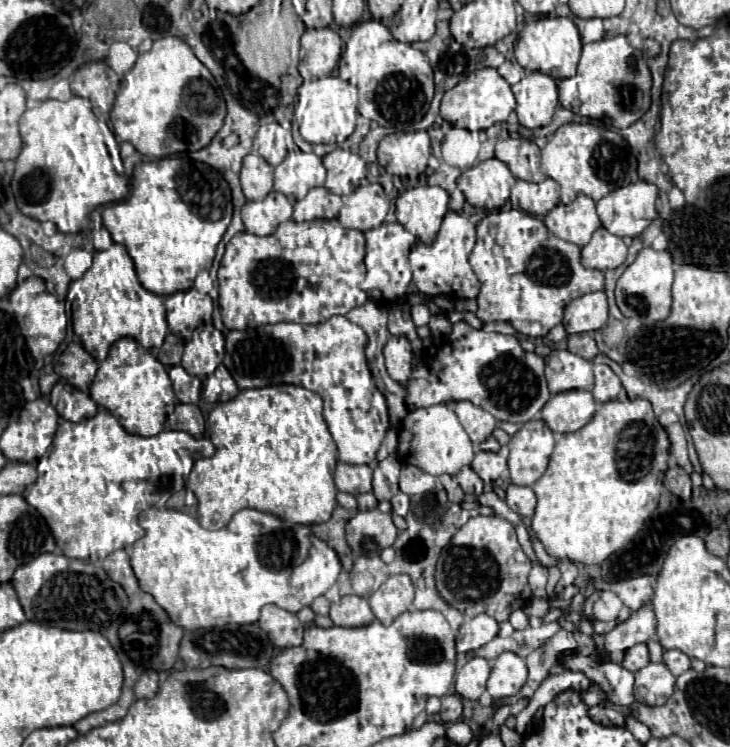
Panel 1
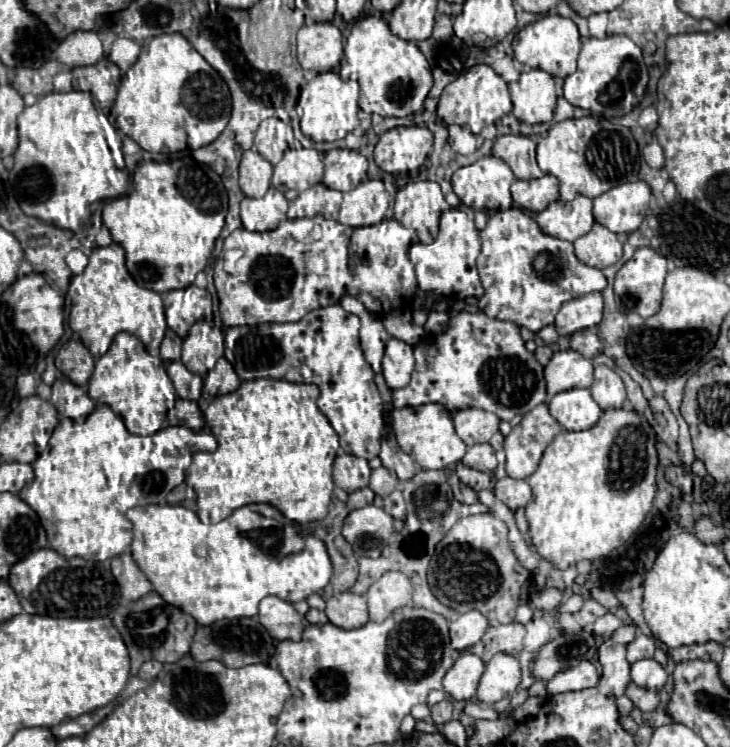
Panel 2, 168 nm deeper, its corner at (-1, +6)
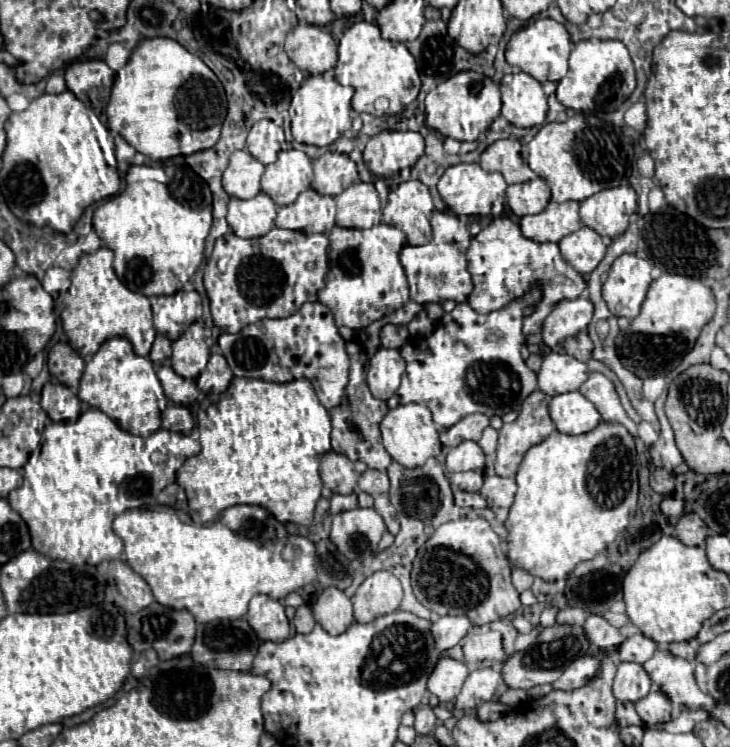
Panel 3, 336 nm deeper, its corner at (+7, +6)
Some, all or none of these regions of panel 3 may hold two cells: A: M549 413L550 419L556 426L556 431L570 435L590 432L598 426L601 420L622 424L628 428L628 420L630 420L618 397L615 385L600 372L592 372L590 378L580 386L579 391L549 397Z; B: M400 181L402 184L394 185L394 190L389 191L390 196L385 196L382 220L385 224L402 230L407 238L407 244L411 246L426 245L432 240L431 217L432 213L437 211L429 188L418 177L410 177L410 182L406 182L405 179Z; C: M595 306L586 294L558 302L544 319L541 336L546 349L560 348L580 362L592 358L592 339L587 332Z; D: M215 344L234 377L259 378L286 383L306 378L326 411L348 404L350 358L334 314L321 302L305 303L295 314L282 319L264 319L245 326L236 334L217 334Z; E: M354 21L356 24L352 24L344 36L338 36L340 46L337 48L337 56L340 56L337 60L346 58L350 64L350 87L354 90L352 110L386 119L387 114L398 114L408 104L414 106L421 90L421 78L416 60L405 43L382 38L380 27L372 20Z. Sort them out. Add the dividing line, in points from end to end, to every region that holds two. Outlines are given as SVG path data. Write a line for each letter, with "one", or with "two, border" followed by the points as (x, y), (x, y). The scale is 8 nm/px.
A: two, border (578, 391), (595, 407), (602, 419)
B: one
C: two, border (586, 332), (578, 331), (570, 335), (561, 346)
D: one
E: one

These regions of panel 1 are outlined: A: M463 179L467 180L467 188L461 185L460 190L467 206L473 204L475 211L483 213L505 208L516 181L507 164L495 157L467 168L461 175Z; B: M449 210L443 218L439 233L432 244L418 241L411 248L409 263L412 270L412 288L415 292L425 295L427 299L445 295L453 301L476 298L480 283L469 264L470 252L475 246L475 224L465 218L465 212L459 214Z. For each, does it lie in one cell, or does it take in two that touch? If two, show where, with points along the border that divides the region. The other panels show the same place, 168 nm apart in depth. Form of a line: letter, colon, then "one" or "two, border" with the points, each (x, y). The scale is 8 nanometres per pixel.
A: one
B: one

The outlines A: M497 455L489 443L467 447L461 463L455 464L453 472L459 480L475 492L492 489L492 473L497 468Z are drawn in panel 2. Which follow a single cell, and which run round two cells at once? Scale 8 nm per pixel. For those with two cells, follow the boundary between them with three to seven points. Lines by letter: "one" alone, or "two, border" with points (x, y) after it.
A: two, border (460, 463), (476, 469), (491, 474)

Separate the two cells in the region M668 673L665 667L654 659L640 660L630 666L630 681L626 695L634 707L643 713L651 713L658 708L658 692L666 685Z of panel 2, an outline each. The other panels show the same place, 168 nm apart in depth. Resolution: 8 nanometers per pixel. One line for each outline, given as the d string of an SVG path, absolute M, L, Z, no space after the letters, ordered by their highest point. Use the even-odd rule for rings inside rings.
M654 659L640 660L630 666L631 683L645 690L658 693L666 685L668 677L665 667Z
M631 683L628 685L626 690L626 695L630 700L632 700L634 707L643 713L651 713L658 708L660 704L660 698L657 692L651 690L645 690L636 686L636 684Z

